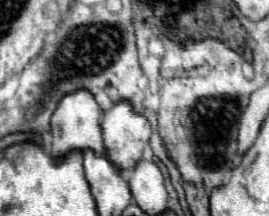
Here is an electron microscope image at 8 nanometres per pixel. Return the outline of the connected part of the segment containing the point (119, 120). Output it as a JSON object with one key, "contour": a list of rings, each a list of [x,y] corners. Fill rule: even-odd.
{"contour":[[[120,102],[102,114],[102,140],[106,158],[118,170],[130,170],[142,160],[144,146],[150,140],[150,124],[132,110],[130,102]]]}

